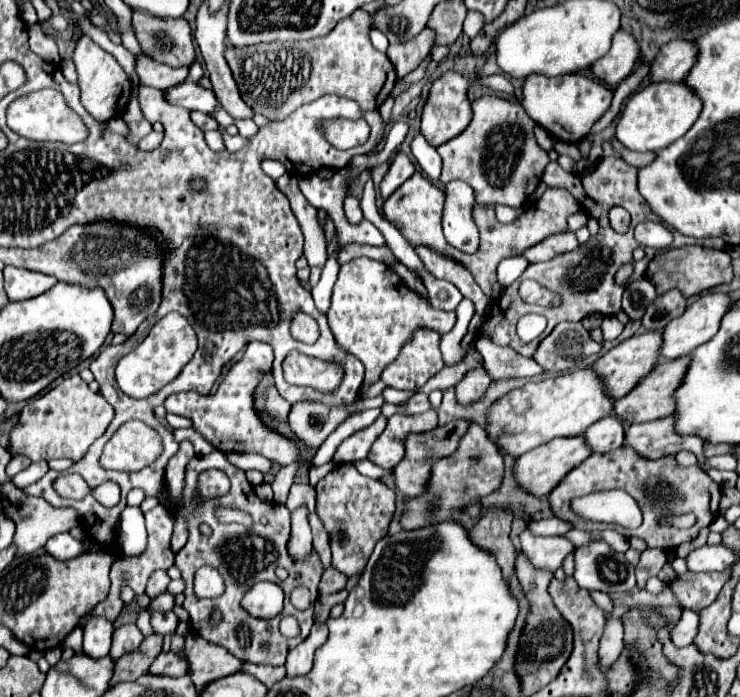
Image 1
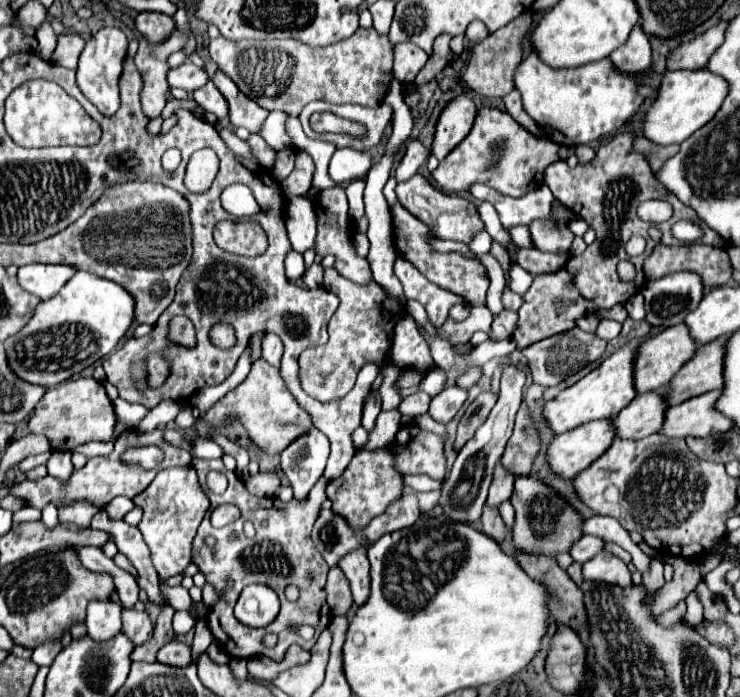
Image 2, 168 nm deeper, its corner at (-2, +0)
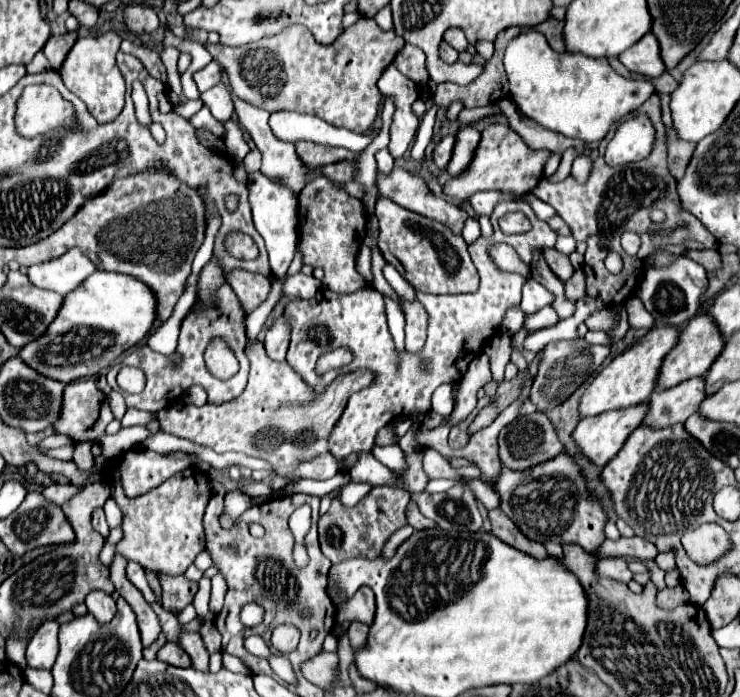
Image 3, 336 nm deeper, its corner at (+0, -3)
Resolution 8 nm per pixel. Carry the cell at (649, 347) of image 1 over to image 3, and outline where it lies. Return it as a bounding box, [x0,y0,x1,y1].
[658,313,724,389]

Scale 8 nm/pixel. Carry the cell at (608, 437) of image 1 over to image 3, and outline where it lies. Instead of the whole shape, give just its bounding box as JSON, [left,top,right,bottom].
[644,377,706,429]

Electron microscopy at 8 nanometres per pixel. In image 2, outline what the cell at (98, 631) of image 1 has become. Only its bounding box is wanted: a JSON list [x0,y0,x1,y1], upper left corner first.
[86,600,122,642]

